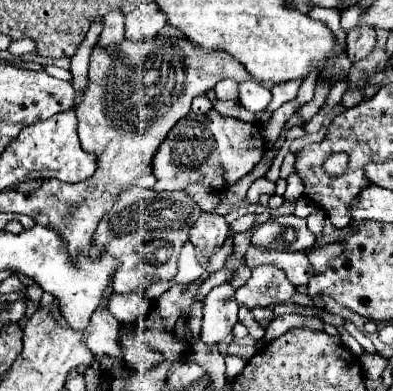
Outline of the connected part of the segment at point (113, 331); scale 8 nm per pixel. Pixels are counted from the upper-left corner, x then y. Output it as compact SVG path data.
M97 310L85 334L85 346L89 346L95 356L115 356L123 360L119 338L121 322L109 310Z

